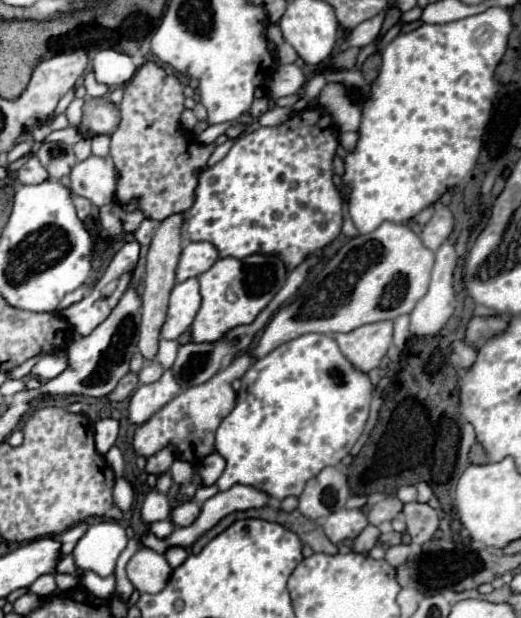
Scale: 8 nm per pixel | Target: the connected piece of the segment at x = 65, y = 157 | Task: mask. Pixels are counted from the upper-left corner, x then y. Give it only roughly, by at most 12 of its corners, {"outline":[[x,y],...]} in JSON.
{"outline":[[41,144],[37,158],[55,180],[77,164],[73,148]]}

